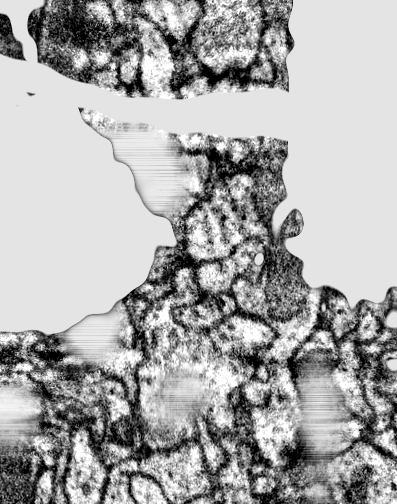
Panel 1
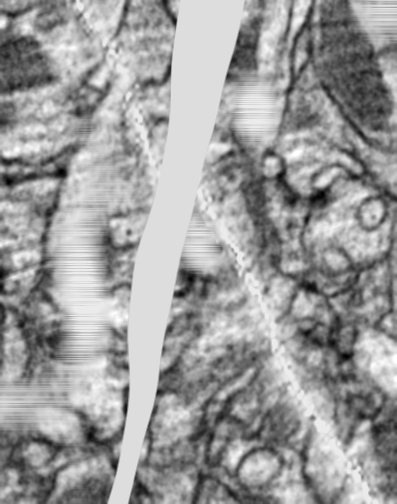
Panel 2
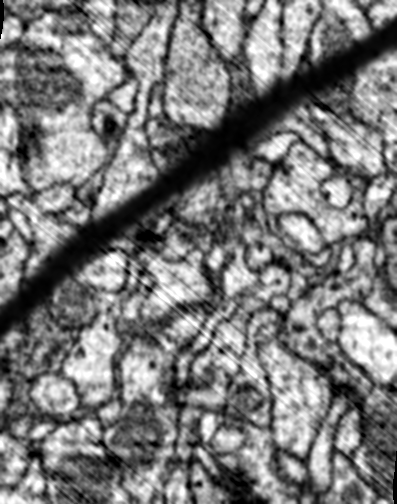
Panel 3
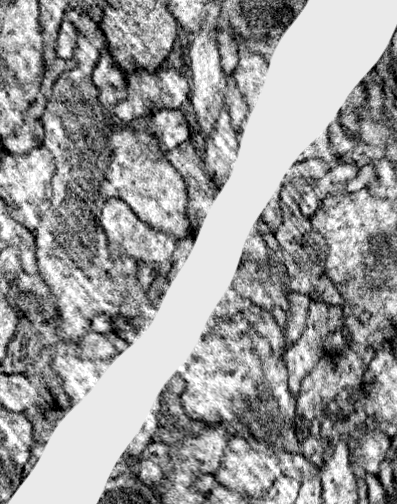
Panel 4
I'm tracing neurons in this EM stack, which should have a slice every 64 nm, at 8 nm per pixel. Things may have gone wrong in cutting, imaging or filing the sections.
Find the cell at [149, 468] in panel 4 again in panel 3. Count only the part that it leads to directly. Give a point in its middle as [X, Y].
[110, 412]

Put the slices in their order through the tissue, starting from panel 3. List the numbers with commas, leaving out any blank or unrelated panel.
3, 2, 1, 4

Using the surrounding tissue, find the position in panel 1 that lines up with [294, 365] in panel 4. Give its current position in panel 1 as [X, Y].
[126, 365]

